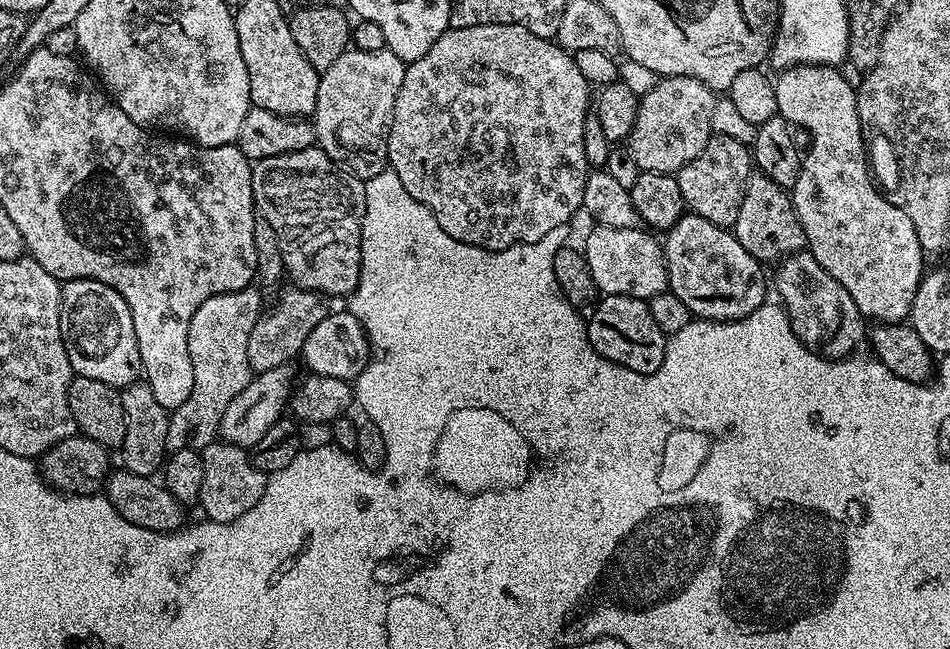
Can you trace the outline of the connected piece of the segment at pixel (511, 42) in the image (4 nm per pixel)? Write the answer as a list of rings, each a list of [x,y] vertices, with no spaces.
[[[483,24],[482,26],[466,26],[465,28],[449,27],[422,54],[422,58],[411,61],[405,67],[402,86],[398,90],[398,98],[394,102],[392,125],[388,135],[388,162],[390,171],[398,174],[398,179],[410,194],[422,206],[426,206],[434,214],[438,226],[450,234],[450,238],[458,238],[464,244],[472,244],[476,248],[485,248],[487,252],[501,252],[515,244],[538,242],[538,238],[550,234],[557,226],[568,224],[576,211],[580,212],[583,202],[583,190],[586,188],[590,165],[586,162],[586,150],[582,146],[586,118],[590,115],[590,86],[586,78],[582,78],[582,70],[578,70],[573,53],[566,51],[547,36],[539,36],[521,24]]]

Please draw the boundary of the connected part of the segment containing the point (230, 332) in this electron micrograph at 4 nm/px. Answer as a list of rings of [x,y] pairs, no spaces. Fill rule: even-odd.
[[[249,286],[237,292],[223,292],[206,298],[206,302],[194,310],[188,331],[194,390],[190,390],[190,398],[186,398],[182,406],[171,409],[166,430],[169,453],[183,448],[203,450],[207,444],[213,443],[220,430],[222,414],[226,414],[226,406],[230,406],[230,402],[234,402],[234,398],[238,398],[252,380],[254,373],[246,358],[246,346],[250,346],[250,330],[254,330],[265,307],[260,295],[259,287]]]

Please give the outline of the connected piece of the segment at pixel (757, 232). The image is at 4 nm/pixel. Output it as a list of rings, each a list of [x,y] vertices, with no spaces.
[[[759,170],[753,171],[748,177],[734,231],[738,242],[742,242],[748,253],[761,262],[767,260],[776,262],[781,258],[805,251],[808,242],[802,230],[802,222],[798,222],[798,214],[792,208],[789,189],[778,186]]]

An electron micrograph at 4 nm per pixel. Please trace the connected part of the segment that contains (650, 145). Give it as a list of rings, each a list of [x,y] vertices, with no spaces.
[[[665,76],[660,78],[654,88],[640,97],[638,106],[638,118],[632,127],[632,134],[628,137],[627,147],[632,147],[630,159],[634,161],[640,172],[679,172],[686,162],[694,162],[698,154],[702,154],[702,146],[713,135],[711,119],[714,106],[718,99],[717,93],[713,92],[698,78],[686,78],[685,76]]]

